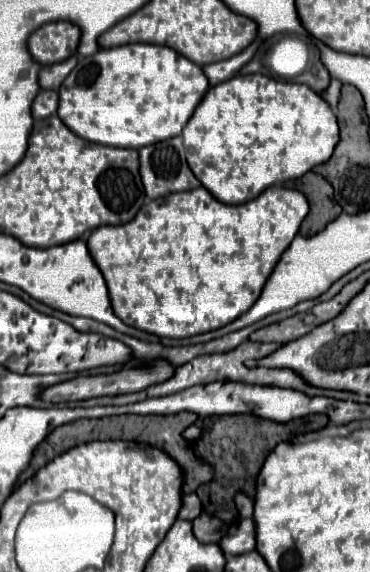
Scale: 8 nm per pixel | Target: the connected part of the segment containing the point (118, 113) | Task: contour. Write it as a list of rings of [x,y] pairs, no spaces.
[[[126,44],[108,50],[98,50],[92,56],[80,58],[76,68],[66,76],[58,94],[58,118],[80,138],[116,148],[142,148],[160,140],[180,136],[184,124],[190,120],[196,104],[200,104],[208,80],[200,66],[180,56],[168,46],[156,44]]]

